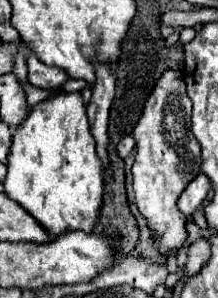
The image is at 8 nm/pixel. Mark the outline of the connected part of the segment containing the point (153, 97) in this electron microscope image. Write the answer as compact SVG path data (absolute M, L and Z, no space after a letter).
M166 70L148 94L142 116L132 132L136 140L136 162L132 166L136 204L148 226L158 236L158 250L162 254L176 252L186 240L184 214L178 210L176 200L184 186L200 172L200 148L190 132L190 110L192 102L186 96L182 72Z

